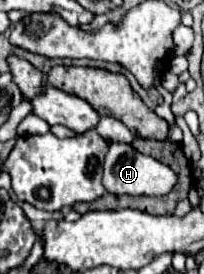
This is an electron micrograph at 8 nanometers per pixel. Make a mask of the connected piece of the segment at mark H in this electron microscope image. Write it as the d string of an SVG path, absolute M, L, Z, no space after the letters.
M110 143L104 163L104 187L112 195L166 195L176 185L176 173L154 157L138 153L132 145Z

